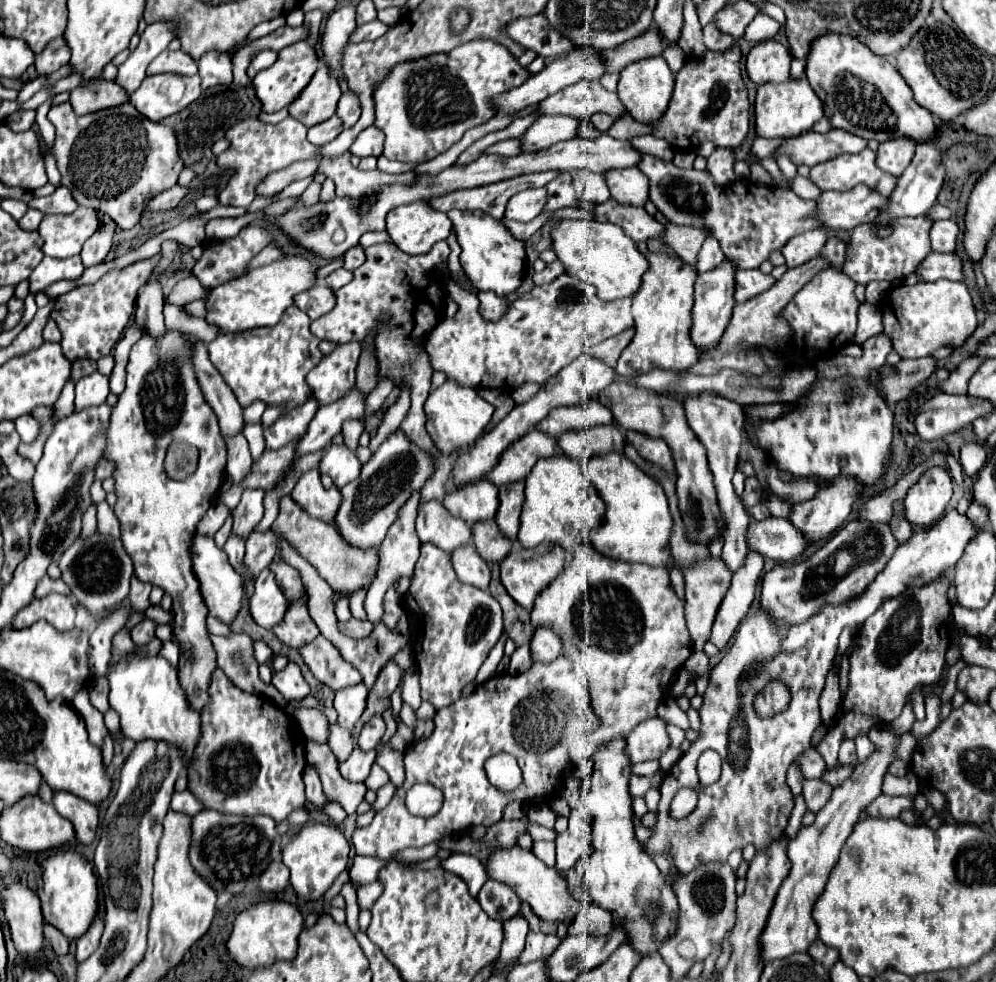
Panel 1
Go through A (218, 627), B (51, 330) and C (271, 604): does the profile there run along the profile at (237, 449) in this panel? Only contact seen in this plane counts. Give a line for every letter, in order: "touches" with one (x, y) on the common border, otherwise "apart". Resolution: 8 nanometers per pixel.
A: apart
B: apart
C: apart

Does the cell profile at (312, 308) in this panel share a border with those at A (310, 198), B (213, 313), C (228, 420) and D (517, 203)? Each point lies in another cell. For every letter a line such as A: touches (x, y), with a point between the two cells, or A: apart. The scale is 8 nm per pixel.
A: apart
B: touches (304, 291)
C: apart
D: apart

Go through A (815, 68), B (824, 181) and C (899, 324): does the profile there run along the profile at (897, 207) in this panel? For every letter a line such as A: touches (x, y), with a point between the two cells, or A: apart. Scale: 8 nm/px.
A: touches (924, 141)
B: touches (895, 187)
C: apart

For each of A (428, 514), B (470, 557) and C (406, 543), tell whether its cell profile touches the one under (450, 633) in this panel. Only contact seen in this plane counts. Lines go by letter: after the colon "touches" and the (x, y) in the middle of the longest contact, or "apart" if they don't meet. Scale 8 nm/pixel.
A: touches (436, 546)
B: touches (460, 580)
C: touches (416, 560)

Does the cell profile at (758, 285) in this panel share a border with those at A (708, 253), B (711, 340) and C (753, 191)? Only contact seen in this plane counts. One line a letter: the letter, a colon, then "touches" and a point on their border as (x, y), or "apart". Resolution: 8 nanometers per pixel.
A: apart
B: touches (734, 286)
C: touches (748, 268)

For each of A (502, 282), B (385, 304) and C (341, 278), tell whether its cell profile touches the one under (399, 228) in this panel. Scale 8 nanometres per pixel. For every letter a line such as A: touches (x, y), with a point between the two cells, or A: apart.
A: touches (450, 221)
B: touches (413, 254)
C: apart

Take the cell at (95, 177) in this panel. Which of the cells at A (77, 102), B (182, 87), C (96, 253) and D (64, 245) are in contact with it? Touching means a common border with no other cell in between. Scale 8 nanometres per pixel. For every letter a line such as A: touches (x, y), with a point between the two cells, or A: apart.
A: touches (94, 111)
B: touches (142, 114)
C: touches (112, 220)
D: touches (94, 209)

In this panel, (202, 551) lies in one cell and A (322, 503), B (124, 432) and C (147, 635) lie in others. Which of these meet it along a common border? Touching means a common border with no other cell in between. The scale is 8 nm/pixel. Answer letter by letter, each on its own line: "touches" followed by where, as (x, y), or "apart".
A: apart
B: touches (195, 576)
C: apart

